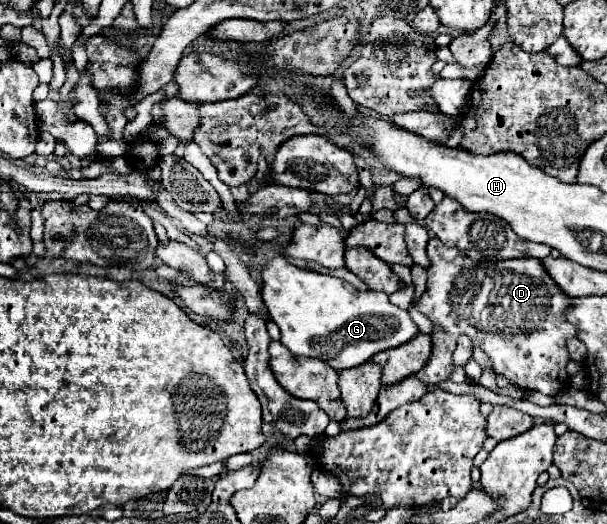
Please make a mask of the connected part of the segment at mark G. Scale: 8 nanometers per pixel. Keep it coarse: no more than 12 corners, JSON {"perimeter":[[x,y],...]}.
{"perimeter":[[284,257],[262,299],[292,355],[336,371],[418,333],[386,293]]}

